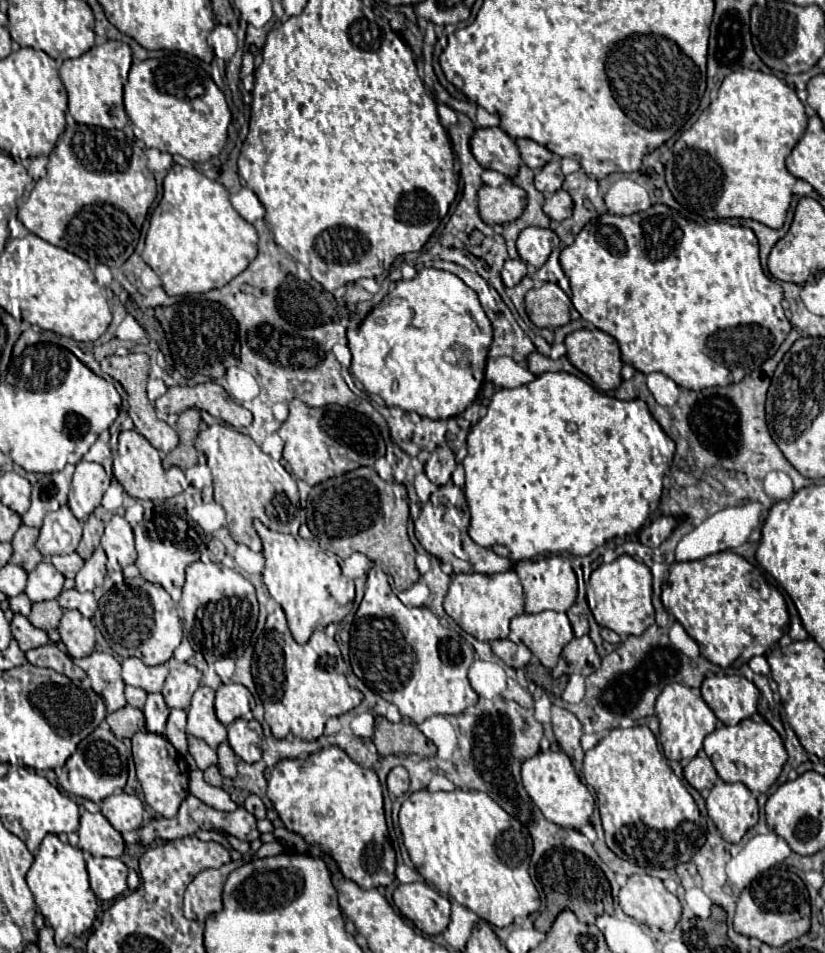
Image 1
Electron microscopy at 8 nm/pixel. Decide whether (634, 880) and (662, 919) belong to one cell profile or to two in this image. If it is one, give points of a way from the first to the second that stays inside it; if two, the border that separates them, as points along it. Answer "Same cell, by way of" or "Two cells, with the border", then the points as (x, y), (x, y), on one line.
Same cell, by way of (658, 919)

